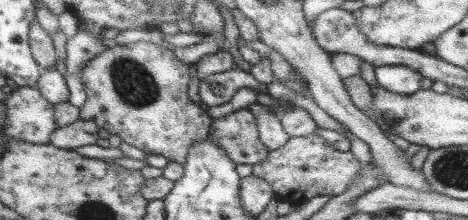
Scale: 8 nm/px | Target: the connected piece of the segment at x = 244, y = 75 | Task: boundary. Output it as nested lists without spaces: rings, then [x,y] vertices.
[[[244,65],[206,76],[198,84],[199,98],[203,102],[202,105],[205,104],[207,107],[226,103],[243,91],[256,94],[268,92],[268,87],[259,84]]]

